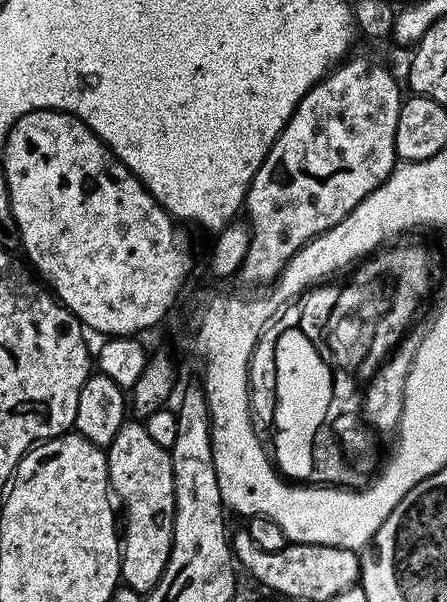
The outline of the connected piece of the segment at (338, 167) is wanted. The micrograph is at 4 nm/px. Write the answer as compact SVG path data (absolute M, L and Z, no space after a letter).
M344 58L305 93L249 185L245 218L250 223L251 240L237 275L255 287L262 283L274 284L287 262L307 242L333 229L333 225L361 205L369 193L376 191L397 166L395 134L401 102L399 83L381 64L371 59L351 58Z

